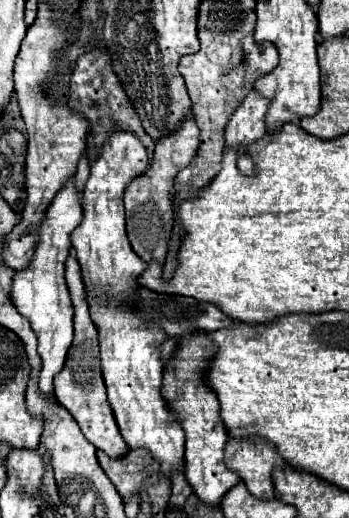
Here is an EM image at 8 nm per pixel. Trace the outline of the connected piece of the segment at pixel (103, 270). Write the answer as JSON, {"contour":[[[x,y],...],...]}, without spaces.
{"contour":[[[116,132],[108,138],[98,160],[90,168],[82,200],[84,216],[80,226],[72,232],[72,246],[76,248],[84,286],[90,282],[90,290],[98,290],[98,298],[94,298],[94,306],[90,306],[90,318],[98,330],[102,374],[120,432],[132,450],[150,450],[162,464],[162,474],[170,476],[184,460],[184,438],[182,426],[178,426],[178,420],[170,414],[170,406],[166,406],[166,400],[160,394],[164,368],[160,348],[168,336],[162,326],[146,322],[146,318],[128,304],[130,294],[138,290],[138,278],[146,270],[146,262],[138,258],[128,242],[122,194],[138,174],[146,174],[146,164],[148,154],[138,136],[132,132]]]}

